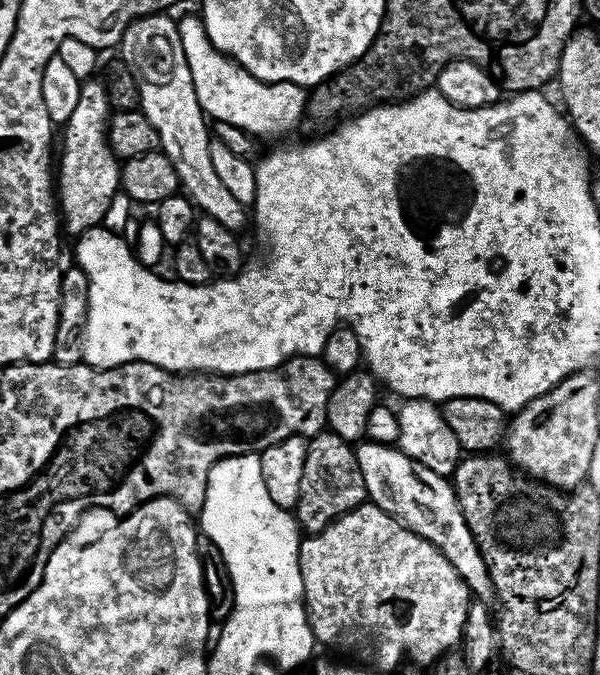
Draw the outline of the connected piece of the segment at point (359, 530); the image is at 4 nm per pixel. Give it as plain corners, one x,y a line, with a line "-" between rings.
379,503
359,504
345,516
326,525
322,531
309,535
300,546
300,570
304,573
302,599
308,614
308,625
315,637
328,628
336,631
339,627
359,626
376,633
380,641
391,642
414,630
420,632
418,648
421,652
431,658
439,658
455,649
460,635
465,635
468,592
452,563
436,545
404,527

